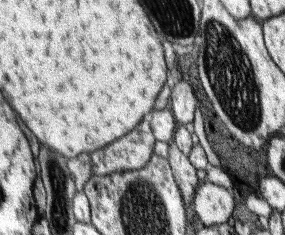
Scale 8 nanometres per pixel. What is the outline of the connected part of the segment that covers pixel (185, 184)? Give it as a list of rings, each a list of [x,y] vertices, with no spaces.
[[[168,141],[168,161],[172,163],[172,173],[174,173],[174,179],[180,187],[180,191],[184,191],[184,203],[188,203],[188,207],[190,207],[192,197],[198,187],[196,167],[188,161],[188,155],[184,155],[174,141]]]

